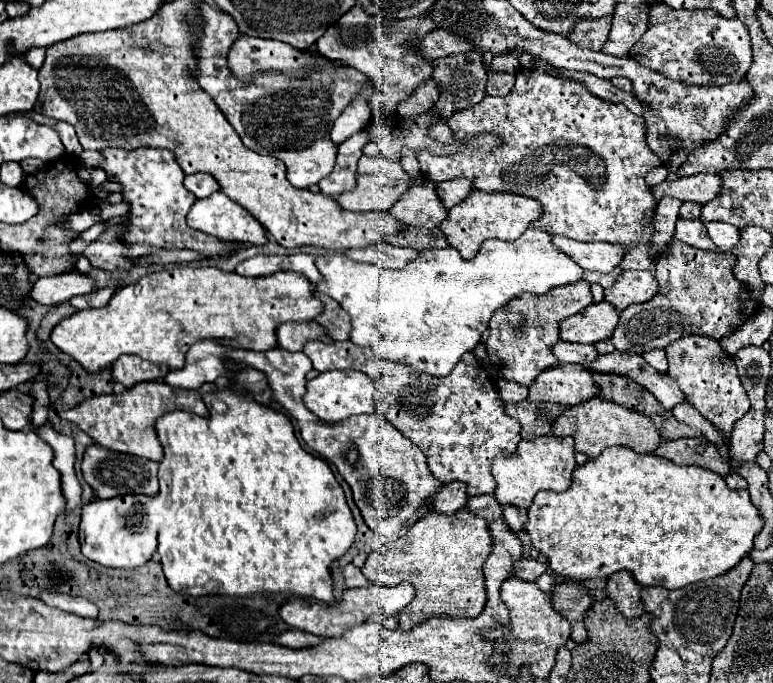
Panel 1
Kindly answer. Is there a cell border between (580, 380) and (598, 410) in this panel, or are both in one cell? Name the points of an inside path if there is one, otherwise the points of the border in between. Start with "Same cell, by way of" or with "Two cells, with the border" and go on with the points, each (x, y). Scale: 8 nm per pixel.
Two cells, with the border (568, 407), (576, 406), (580, 403), (596, 398)

